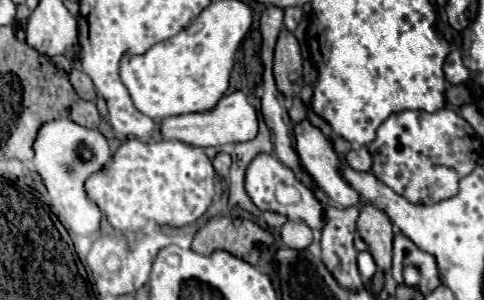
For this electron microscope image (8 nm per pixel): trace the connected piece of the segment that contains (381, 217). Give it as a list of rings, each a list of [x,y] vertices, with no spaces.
[[[367,203],[361,207],[357,219],[357,233],[365,241],[369,253],[373,255],[377,269],[381,269],[387,275],[391,271],[391,243],[393,243],[393,225],[389,217],[371,203]]]

